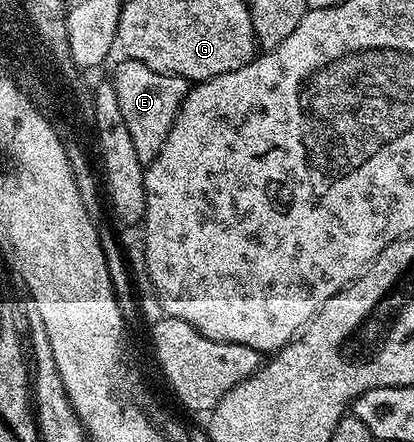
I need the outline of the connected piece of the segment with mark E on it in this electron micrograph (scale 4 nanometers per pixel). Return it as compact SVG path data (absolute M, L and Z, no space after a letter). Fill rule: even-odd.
M124 59L110 75L110 81L118 97L118 109L122 109L122 118L126 120L126 129L130 129L130 137L134 141L134 150L138 153L138 161L145 165L154 161L170 133L176 120L178 109L190 90L189 80L177 75L163 75L154 69L146 69L133 59Z

